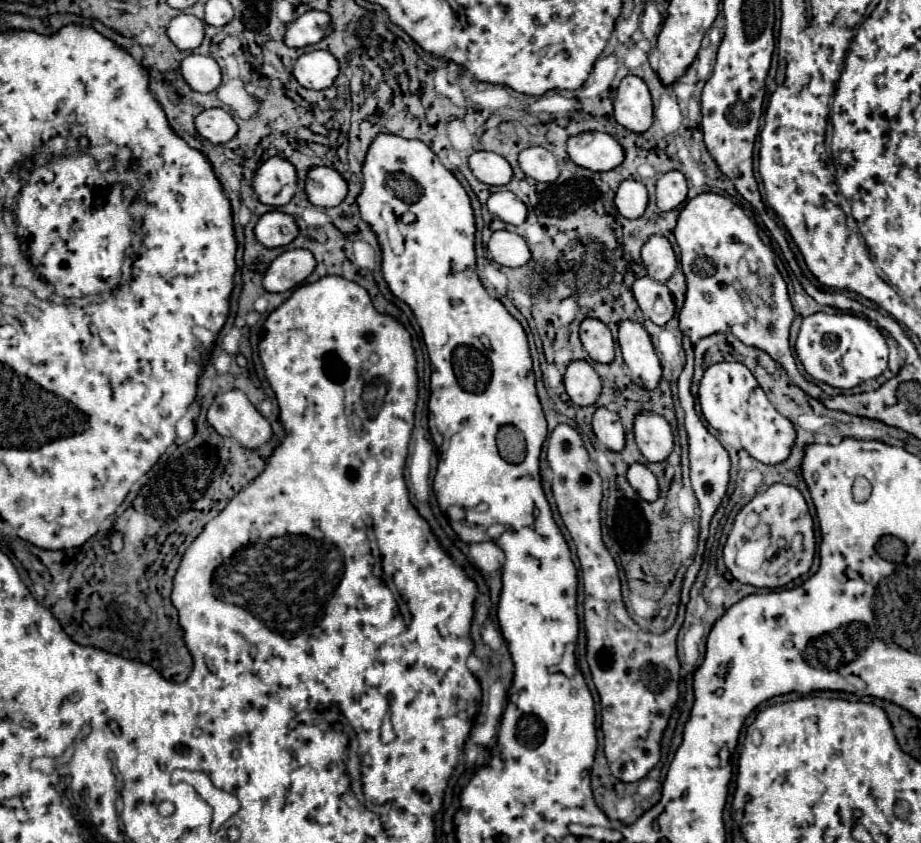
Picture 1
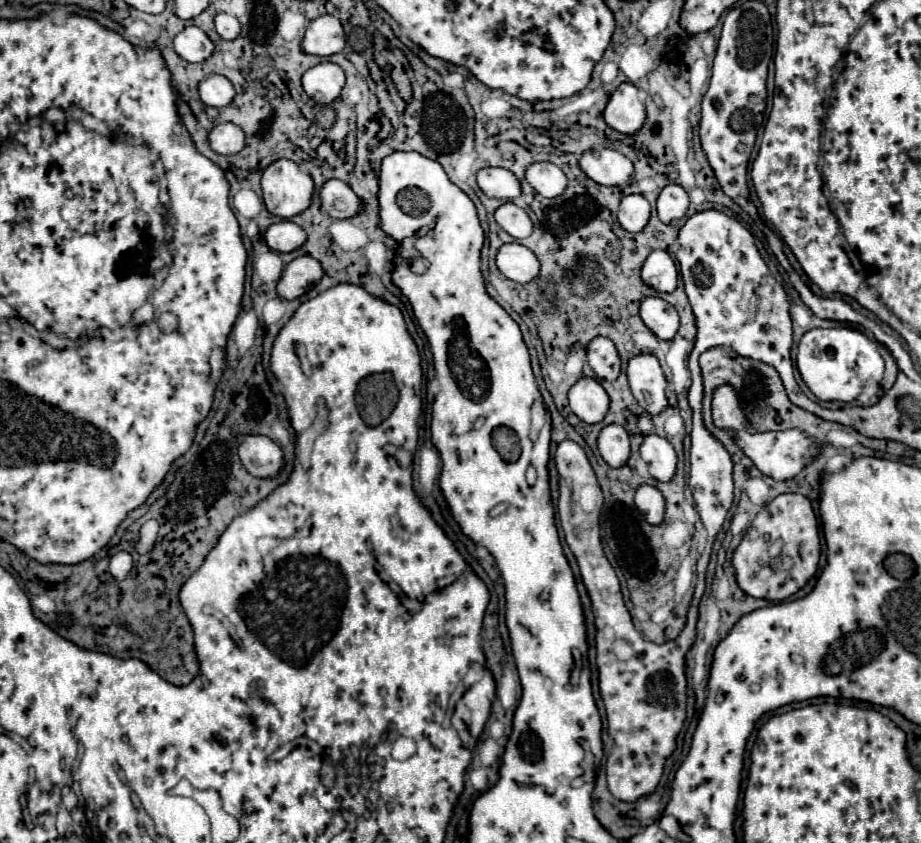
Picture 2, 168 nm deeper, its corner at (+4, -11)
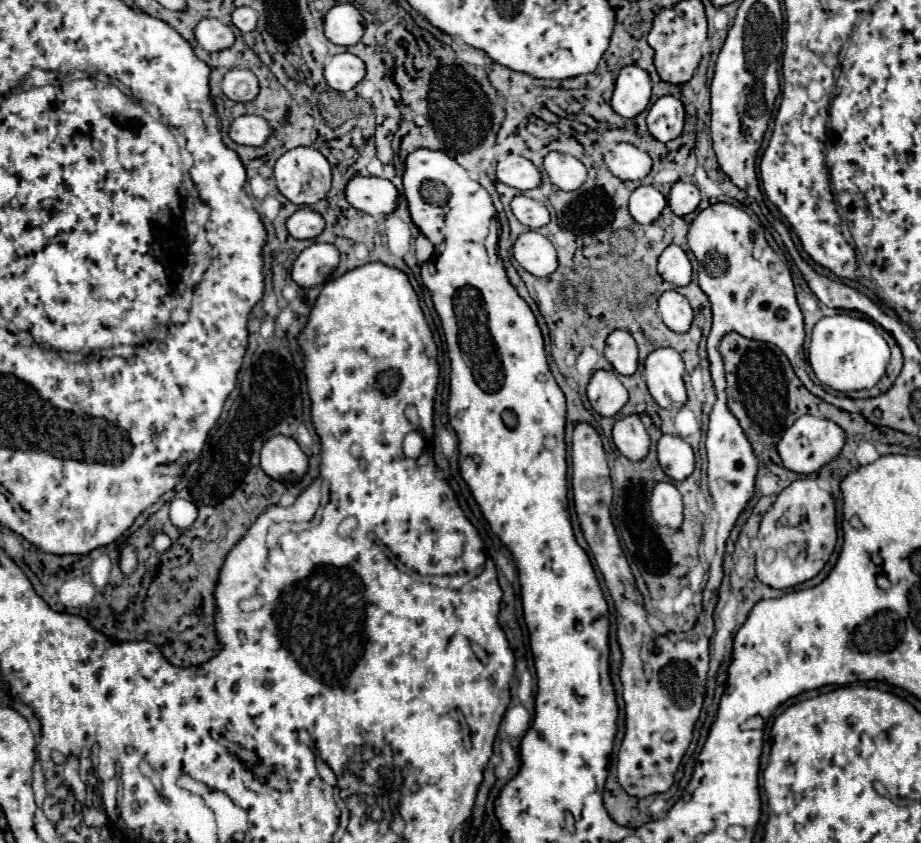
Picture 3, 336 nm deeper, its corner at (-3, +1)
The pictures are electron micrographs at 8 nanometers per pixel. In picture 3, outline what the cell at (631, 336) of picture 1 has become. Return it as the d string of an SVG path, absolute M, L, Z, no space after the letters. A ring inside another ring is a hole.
M674 348L654 350L644 362L644 372L648 390L660 408L686 404L684 362Z

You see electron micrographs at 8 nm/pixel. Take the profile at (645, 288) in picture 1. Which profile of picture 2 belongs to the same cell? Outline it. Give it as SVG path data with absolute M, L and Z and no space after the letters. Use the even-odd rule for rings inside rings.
M649 296L641 300L639 306L641 320L645 326L661 340L671 340L679 328L677 310L659 296Z

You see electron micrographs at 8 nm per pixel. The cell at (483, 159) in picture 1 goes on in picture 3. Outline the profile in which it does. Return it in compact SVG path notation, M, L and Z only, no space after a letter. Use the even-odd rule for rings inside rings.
M508 154L498 162L498 180L522 192L540 186L540 170L524 156Z

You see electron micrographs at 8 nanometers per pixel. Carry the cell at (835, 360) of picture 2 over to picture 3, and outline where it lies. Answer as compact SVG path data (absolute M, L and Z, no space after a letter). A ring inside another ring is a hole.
M836 314L824 316L814 326L808 360L816 378L830 388L840 392L864 390L876 386L876 382L884 376L890 360L890 348L872 322L848 314Z

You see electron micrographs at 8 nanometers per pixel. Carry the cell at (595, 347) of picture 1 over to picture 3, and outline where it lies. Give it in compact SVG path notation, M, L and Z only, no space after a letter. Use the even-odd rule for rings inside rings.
M614 330L608 336L604 354L618 374L630 376L638 370L638 346L626 330Z

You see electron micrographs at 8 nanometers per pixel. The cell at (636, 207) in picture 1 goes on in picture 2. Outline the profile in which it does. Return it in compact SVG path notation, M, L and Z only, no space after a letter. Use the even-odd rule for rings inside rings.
M629 194L621 200L617 220L627 232L641 232L649 220L651 206L641 194Z

